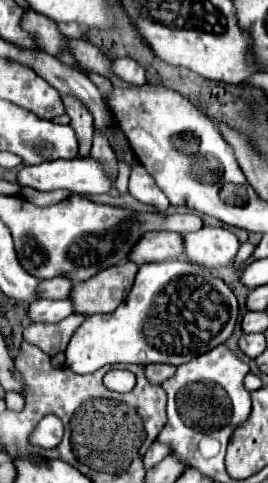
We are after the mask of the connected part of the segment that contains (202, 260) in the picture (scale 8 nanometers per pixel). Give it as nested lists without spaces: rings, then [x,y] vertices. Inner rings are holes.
[[[200,228],[198,232],[184,234],[186,238],[186,254],[192,262],[202,264],[206,268],[220,268],[232,262],[236,256],[240,242],[236,234],[226,228]]]

